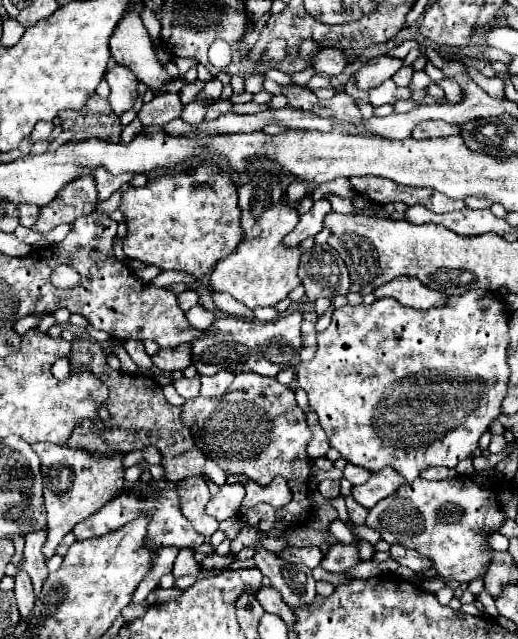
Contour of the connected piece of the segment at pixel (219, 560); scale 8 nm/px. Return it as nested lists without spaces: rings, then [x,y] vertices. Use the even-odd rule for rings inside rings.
[[[228,553],[228,555],[208,555],[202,563],[200,563],[200,573],[210,573],[210,571],[224,571],[226,565],[230,565],[232,561],[236,561],[236,555],[234,553]]]

